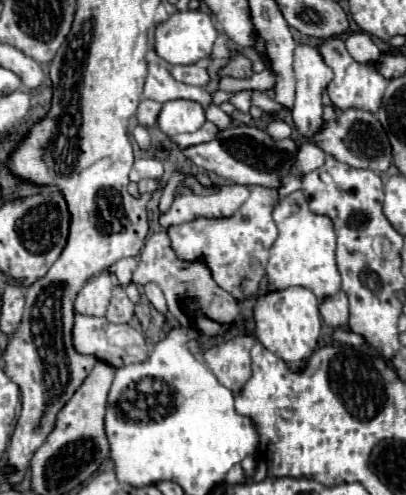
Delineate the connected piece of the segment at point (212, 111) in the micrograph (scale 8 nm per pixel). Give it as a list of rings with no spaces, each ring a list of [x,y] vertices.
[[[210,105],[210,107],[206,107],[206,119],[212,121],[218,129],[226,129],[226,127],[232,123],[230,115],[226,115],[218,105]]]

